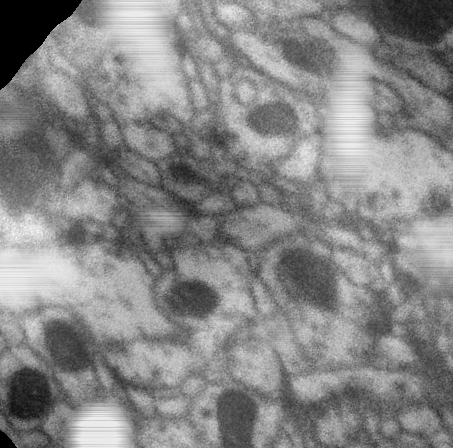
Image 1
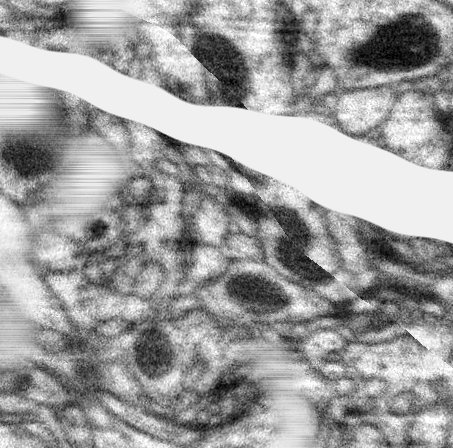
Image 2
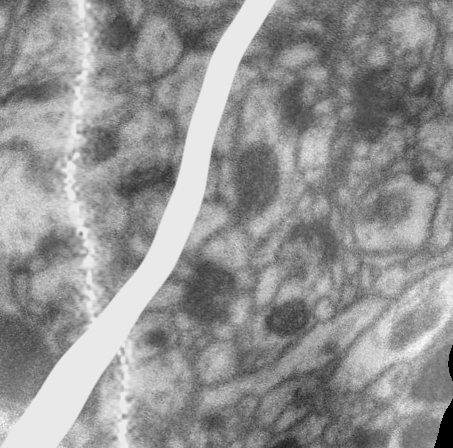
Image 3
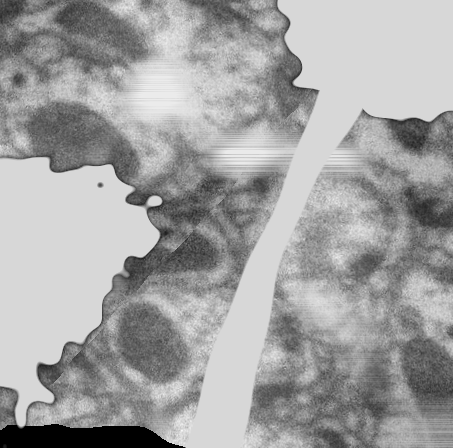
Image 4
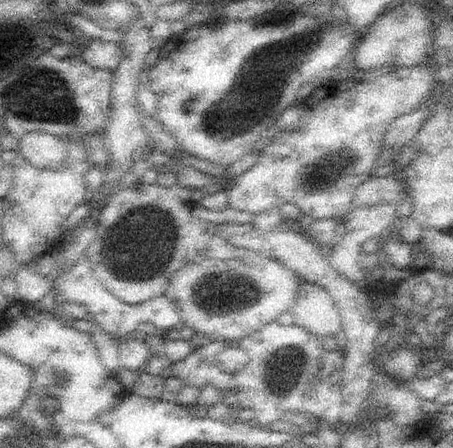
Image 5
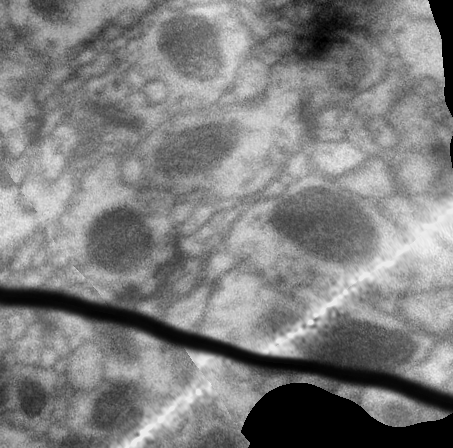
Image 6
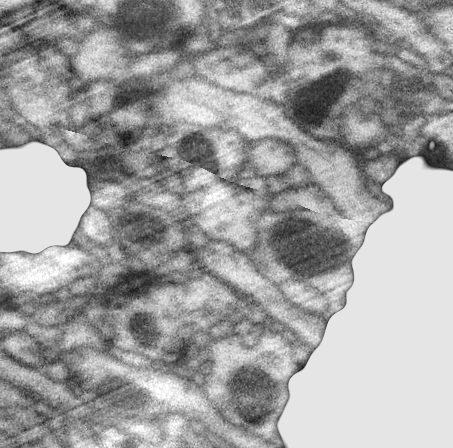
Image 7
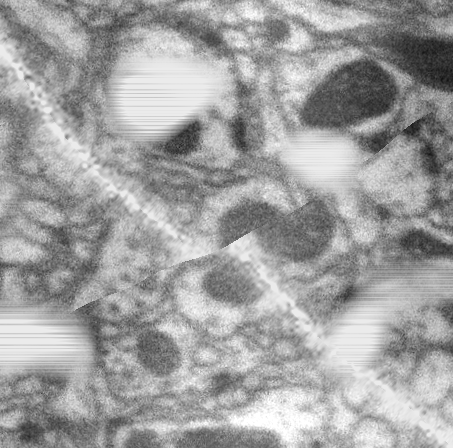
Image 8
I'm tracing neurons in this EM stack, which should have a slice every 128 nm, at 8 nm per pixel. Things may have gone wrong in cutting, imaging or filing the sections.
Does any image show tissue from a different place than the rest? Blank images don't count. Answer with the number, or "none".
none

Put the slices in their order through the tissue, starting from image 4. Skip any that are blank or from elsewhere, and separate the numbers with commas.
4, 6, 5, 8, 2, 3, 1, 7

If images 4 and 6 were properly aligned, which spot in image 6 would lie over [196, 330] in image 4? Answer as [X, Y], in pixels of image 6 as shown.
[153, 80]

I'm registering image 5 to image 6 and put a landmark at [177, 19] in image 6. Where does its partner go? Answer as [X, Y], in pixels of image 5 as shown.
[277, 412]

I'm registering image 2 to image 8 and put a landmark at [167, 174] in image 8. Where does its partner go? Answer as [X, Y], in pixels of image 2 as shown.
[225, 174]

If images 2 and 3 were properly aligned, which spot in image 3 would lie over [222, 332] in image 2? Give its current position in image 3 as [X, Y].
[294, 246]

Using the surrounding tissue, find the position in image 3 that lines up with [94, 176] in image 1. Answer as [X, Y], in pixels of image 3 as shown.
[61, 314]

